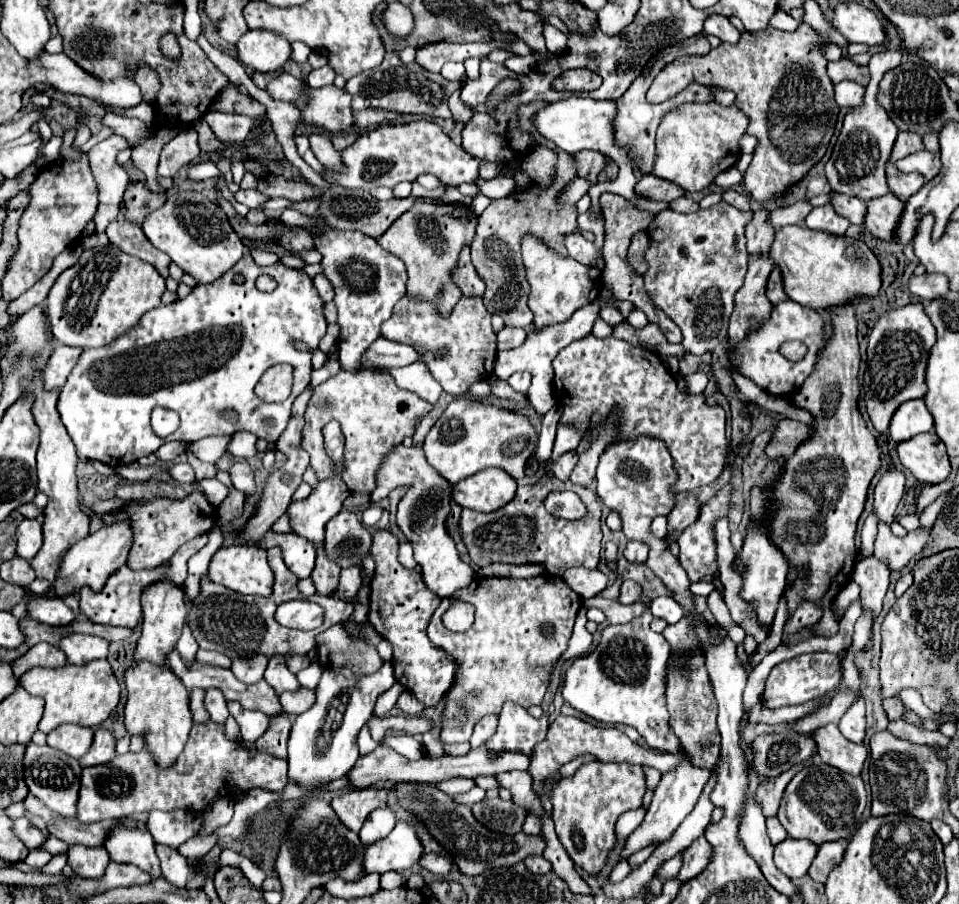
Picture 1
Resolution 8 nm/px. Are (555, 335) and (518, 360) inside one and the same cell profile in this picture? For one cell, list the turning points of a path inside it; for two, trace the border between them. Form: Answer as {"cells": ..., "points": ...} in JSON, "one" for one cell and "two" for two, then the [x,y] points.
{"cells":"one","points":[[537,347]]}

